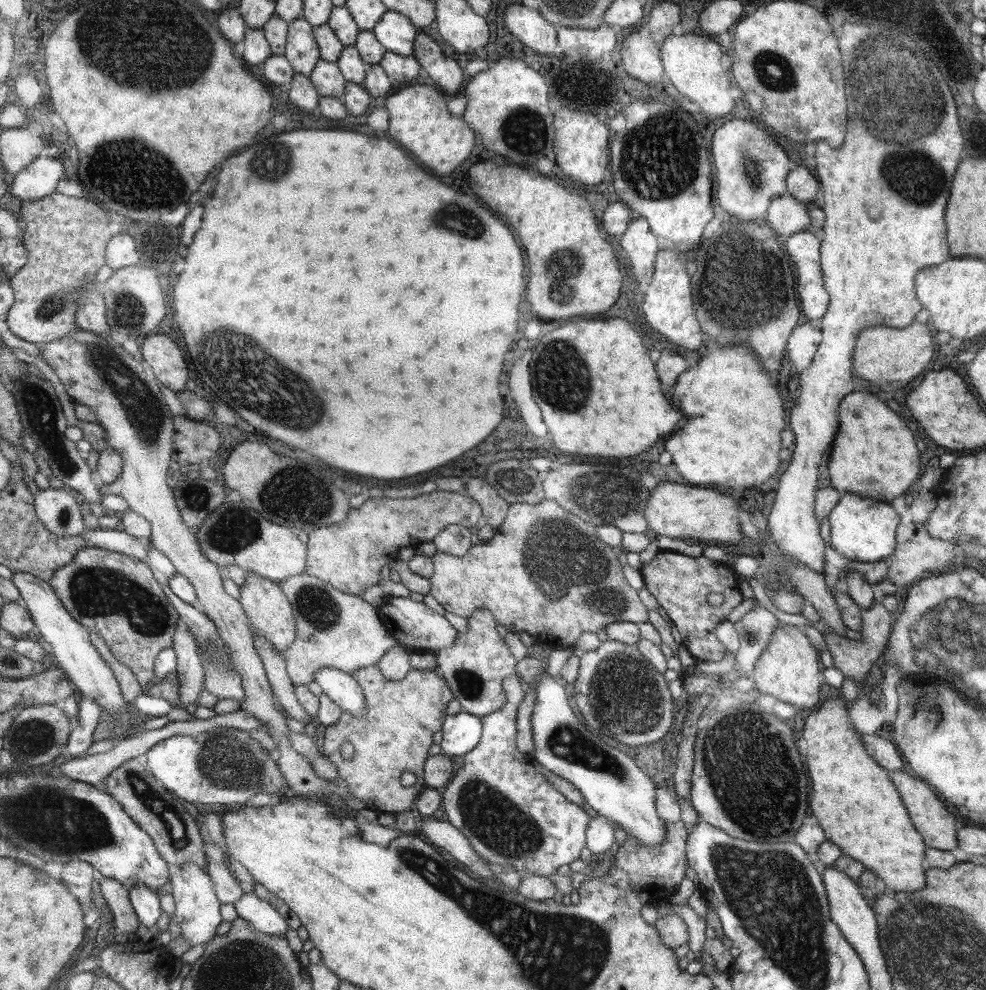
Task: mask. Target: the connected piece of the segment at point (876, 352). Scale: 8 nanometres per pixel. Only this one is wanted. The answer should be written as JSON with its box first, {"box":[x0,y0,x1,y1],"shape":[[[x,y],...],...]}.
{"box":[854,322,934,382],"shape":[[[915,322],[904,330],[884,326],[874,326],[862,330],[857,339],[854,351],[854,370],[856,374],[870,382],[910,382],[916,374],[920,374],[934,356],[934,342],[926,323]]]}

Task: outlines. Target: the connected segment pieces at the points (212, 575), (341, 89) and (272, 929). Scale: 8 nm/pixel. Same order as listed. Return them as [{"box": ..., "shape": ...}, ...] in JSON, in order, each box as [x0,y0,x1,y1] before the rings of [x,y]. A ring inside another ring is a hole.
[{"box":[42,328,345,810],"shape":[[[80,328],[60,340],[46,343],[42,345],[42,350],[44,359],[62,380],[73,402],[90,406],[98,414],[99,423],[108,430],[110,448],[116,448],[124,456],[124,473],[114,484],[101,483],[102,494],[125,497],[129,508],[142,514],[151,523],[149,540],[154,542],[156,550],[168,556],[178,574],[182,574],[195,589],[201,609],[204,609],[202,611],[222,634],[221,640],[225,643],[227,654],[240,675],[244,687],[244,702],[240,702],[240,709],[256,716],[277,743],[274,755],[278,769],[284,775],[288,795],[326,799],[345,810],[343,800],[336,794],[336,781],[321,779],[307,758],[298,754],[294,746],[290,746],[285,716],[278,709],[265,665],[255,648],[249,618],[241,602],[225,592],[225,574],[212,560],[206,558],[194,530],[182,520],[181,509],[168,484],[168,469],[176,434],[173,415],[162,398],[160,384],[152,369],[130,355],[111,335],[100,335],[88,329]]]},{"box":[309,59,347,98],"shape":[[[321,59],[309,78],[322,97],[342,98],[345,94],[347,80],[336,62]]]},{"box":[234,892,289,935],"shape":[[[254,892],[242,894],[234,906],[238,918],[249,920],[260,932],[284,935],[289,928],[282,915],[268,902],[260,900]]]}]

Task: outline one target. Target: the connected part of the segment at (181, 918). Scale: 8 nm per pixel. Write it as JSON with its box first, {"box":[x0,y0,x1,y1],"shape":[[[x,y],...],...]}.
{"box":[167,864,222,946],"shape":[[[184,864],[177,869],[172,869],[172,878],[169,879],[167,890],[171,892],[175,900],[176,921],[181,929],[184,940],[190,946],[200,946],[207,944],[209,940],[217,936],[216,930],[222,922],[220,915],[220,904],[213,881],[206,869],[199,868],[194,864]]]}

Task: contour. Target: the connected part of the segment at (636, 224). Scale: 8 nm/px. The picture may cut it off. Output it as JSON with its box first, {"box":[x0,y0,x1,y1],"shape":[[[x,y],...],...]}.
{"box":[620,217,659,284],"shape":[[[640,217],[628,224],[620,246],[624,248],[634,280],[640,284],[648,284],[655,271],[655,260],[659,252],[659,238],[650,230],[650,225]]]}

